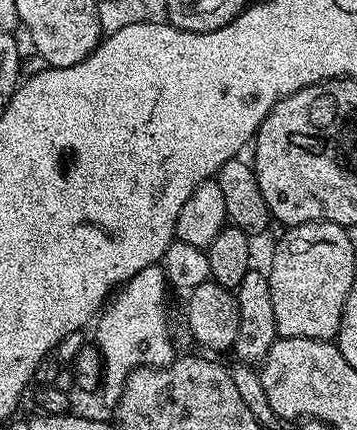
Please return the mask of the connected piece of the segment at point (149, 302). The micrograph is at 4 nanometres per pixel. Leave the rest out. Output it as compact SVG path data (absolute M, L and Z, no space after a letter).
M162 264L150 265L145 267L145 271L137 271L137 275L133 275L133 279L129 279L102 310L97 321L99 330L95 333L99 341L95 341L103 363L101 392L110 403L118 403L123 398L123 386L134 369L158 367L175 360L177 350L171 346L167 305L163 302L167 297L167 289L169 282Z

